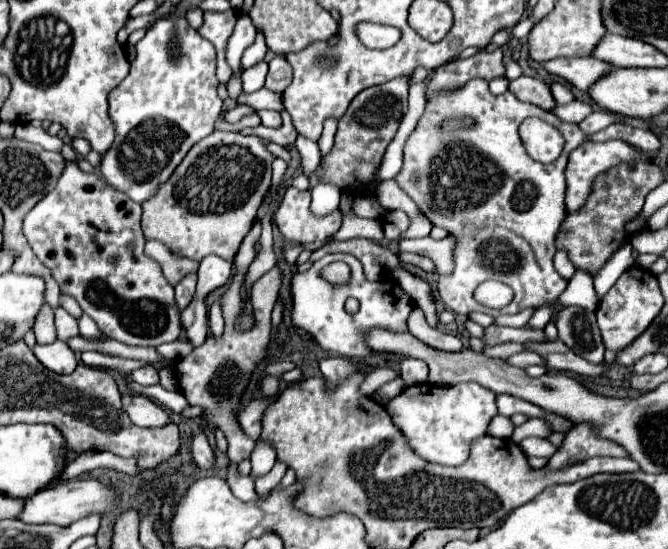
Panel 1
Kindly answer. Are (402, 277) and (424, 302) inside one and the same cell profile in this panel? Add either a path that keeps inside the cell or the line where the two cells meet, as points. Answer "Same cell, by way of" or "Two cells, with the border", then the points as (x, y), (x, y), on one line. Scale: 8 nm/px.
Same cell, by way of (414, 293)

